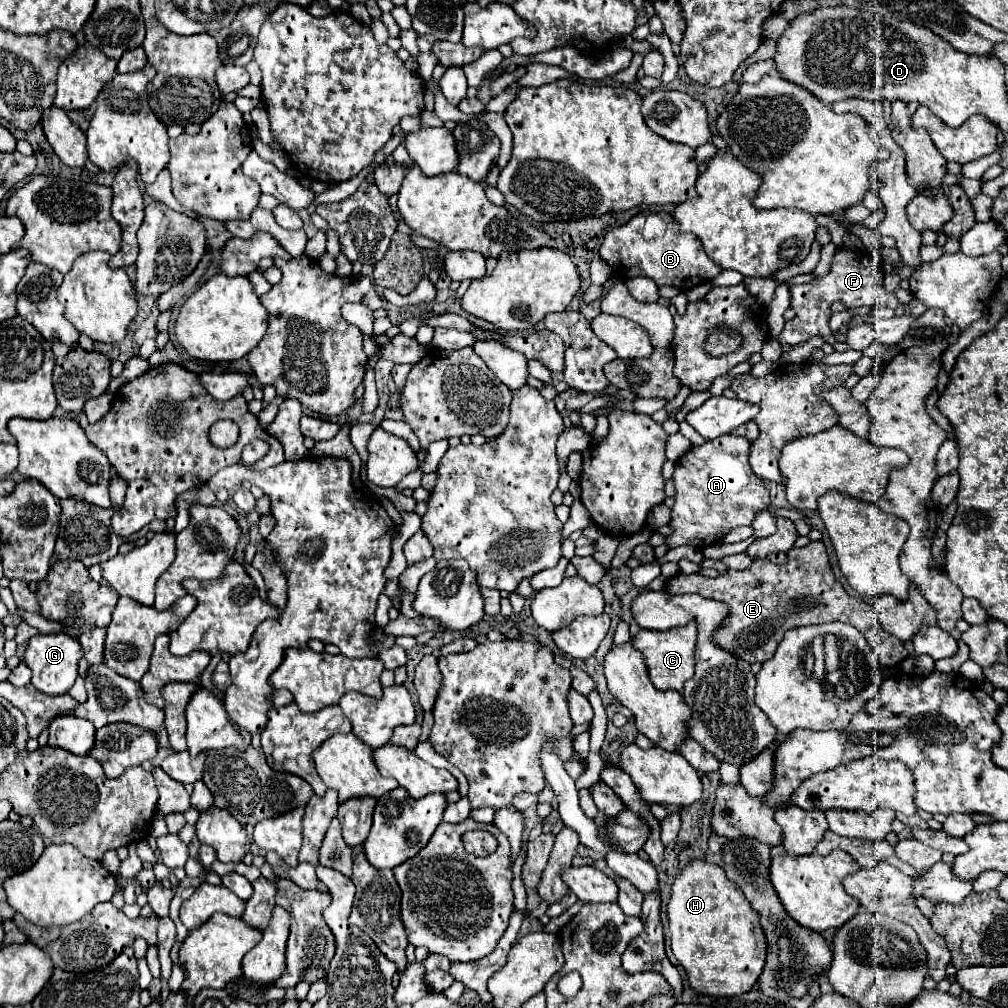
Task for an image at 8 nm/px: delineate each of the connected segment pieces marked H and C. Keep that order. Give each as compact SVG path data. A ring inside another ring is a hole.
M691 860L671 886L667 916L673 954L685 968L695 992L709 996L737 996L753 988L765 966L765 932L759 914L719 864Z
M687 624L685 628L671 628L665 632L655 630L641 630L633 644L639 652L643 652L649 678L657 690L677 690L683 692L683 684L693 676L693 650L697 642L697 628L695 624Z

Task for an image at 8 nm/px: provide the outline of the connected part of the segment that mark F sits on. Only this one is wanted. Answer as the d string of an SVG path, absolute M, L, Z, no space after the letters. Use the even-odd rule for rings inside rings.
M839 248L833 256L833 264L829 274L799 286L789 286L791 290L791 308L795 310L795 318L785 322L783 332L779 334L779 340L783 344L801 344L809 340L811 336L823 336L829 344L835 344L835 334L829 328L831 318L831 306L835 302L843 302L847 308L859 308L859 306L875 306L877 298L883 296L883 276L879 274L875 262L871 258L859 258L853 250Z

